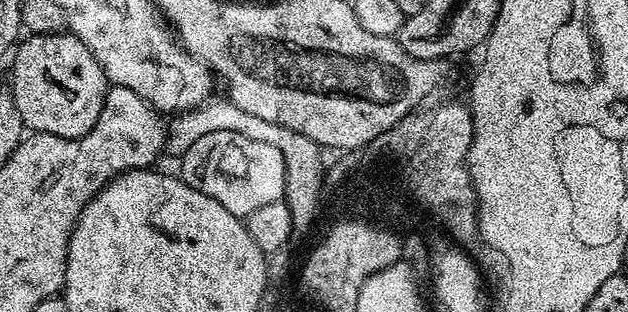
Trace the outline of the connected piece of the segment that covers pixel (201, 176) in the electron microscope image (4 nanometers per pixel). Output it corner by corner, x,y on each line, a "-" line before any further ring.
217,130
197,138
178,161
178,175
183,183
201,194
221,202
229,214
245,218
269,202
283,200
287,190
287,167
283,155
269,142
257,142
257,138
245,138
243,132

